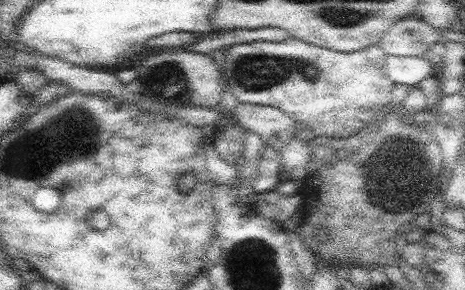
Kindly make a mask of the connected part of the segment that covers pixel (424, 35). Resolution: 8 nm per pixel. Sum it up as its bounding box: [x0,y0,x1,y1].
[380,16,443,56]

